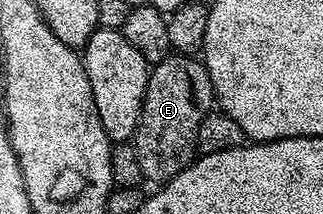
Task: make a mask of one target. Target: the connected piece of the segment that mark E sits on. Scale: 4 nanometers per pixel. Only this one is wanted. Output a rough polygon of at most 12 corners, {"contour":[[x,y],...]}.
{"contour":[[197,57],[149,71],[132,139],[161,184],[194,161],[215,102]]}

